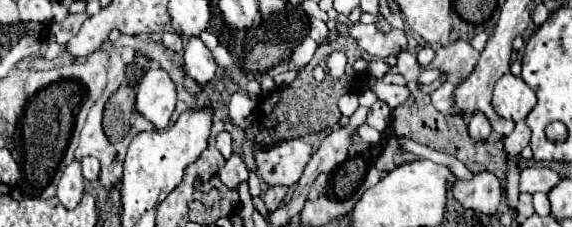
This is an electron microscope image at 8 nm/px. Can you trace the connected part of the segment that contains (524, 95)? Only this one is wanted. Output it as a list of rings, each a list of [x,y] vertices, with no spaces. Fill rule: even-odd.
[[[512,73],[502,75],[494,85],[492,107],[504,119],[512,121],[526,119],[526,115],[534,107],[534,101],[536,101],[534,91]]]

